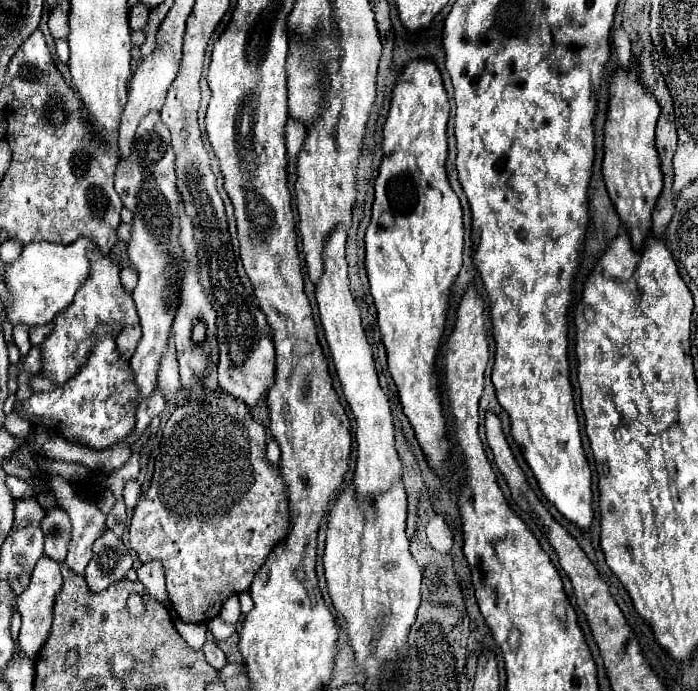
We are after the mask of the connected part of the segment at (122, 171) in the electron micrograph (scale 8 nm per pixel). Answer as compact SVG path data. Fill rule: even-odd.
M147 113L133 137L131 155L123 157L115 171L115 189L125 207L133 211L131 239L127 243L129 261L133 263L139 281L133 291L133 301L141 319L143 337L135 355L129 361L133 381L139 389L137 401L147 399L157 387L157 373L161 357L169 347L171 323L179 307L181 281L187 269L185 253L179 245L179 191L175 185L175 165L169 129L163 125L159 113Z

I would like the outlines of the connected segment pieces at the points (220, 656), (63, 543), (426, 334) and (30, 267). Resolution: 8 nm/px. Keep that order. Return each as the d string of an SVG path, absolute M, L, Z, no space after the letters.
M207 641L207 643L203 645L203 651L205 651L205 657L207 657L207 663L209 663L209 665L213 665L217 671L221 671L221 669L223 669L223 665L227 663L227 657L225 657L223 649L221 649L221 647L217 647L217 643Z
M61 507L47 511L41 521L41 529L45 533L45 555L55 561L65 561L67 543L71 537L71 523L67 511L63 511Z
M431 59L409 61L393 87L389 113L383 123L381 135L385 153L379 165L379 175L375 179L371 223L365 231L365 269L371 285L371 295L375 299L377 325L383 337L383 345L387 349L389 373L397 385L403 411L415 429L417 441L423 447L433 471L439 475L445 473L445 455L449 451L449 441L445 439L445 417L441 409L439 373L435 371L435 357L445 327L451 287L461 269L463 251L463 213L459 197L451 189L445 173L447 117L449 101L437 65Z
M79 237L75 243L59 245L49 241L29 243L23 247L23 253L17 261L7 265L5 269L5 285L11 291L11 301L3 303L7 317L13 325L23 323L45 325L53 321L53 317L73 303L75 291L87 281L91 271L89 255L97 251L97 245L89 237Z

